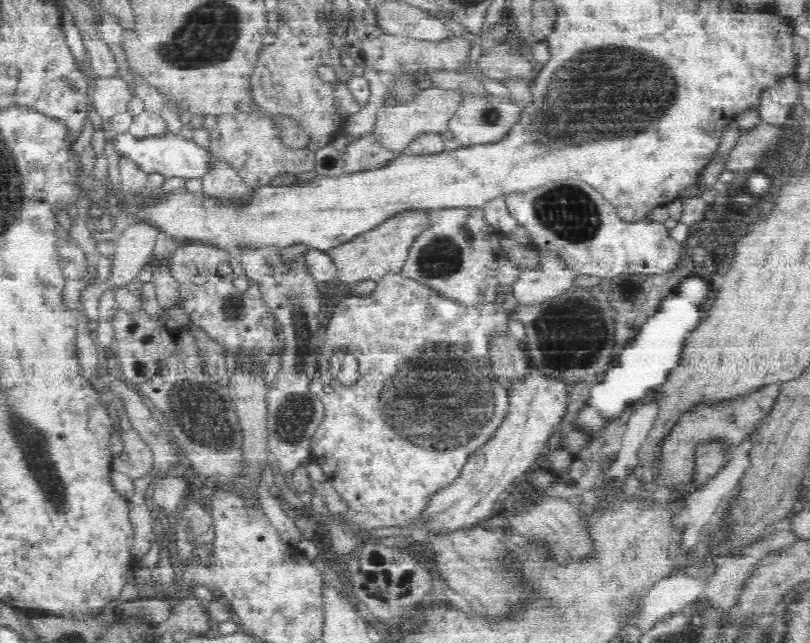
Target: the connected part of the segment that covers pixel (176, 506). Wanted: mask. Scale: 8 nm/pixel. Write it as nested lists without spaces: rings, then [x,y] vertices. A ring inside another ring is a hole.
[[[163,477],[155,481],[151,487],[154,492],[149,498],[155,502],[158,510],[173,515],[180,509],[186,490],[186,481],[182,477]]]

